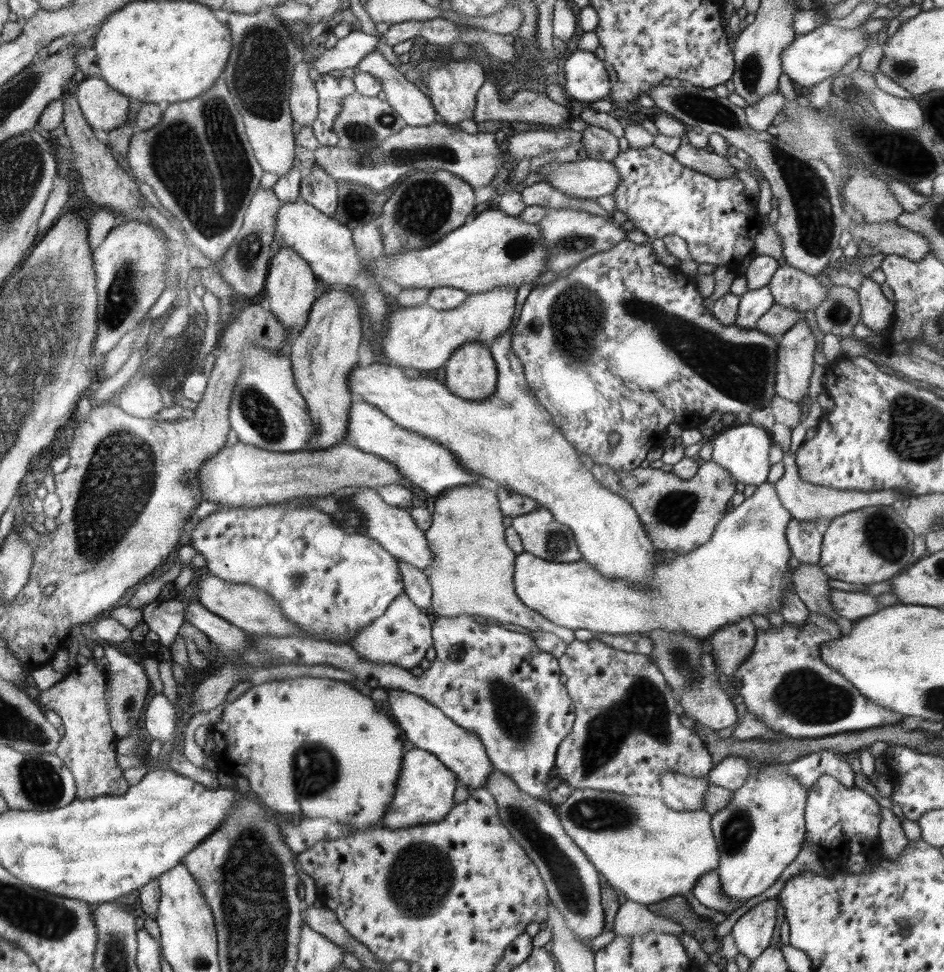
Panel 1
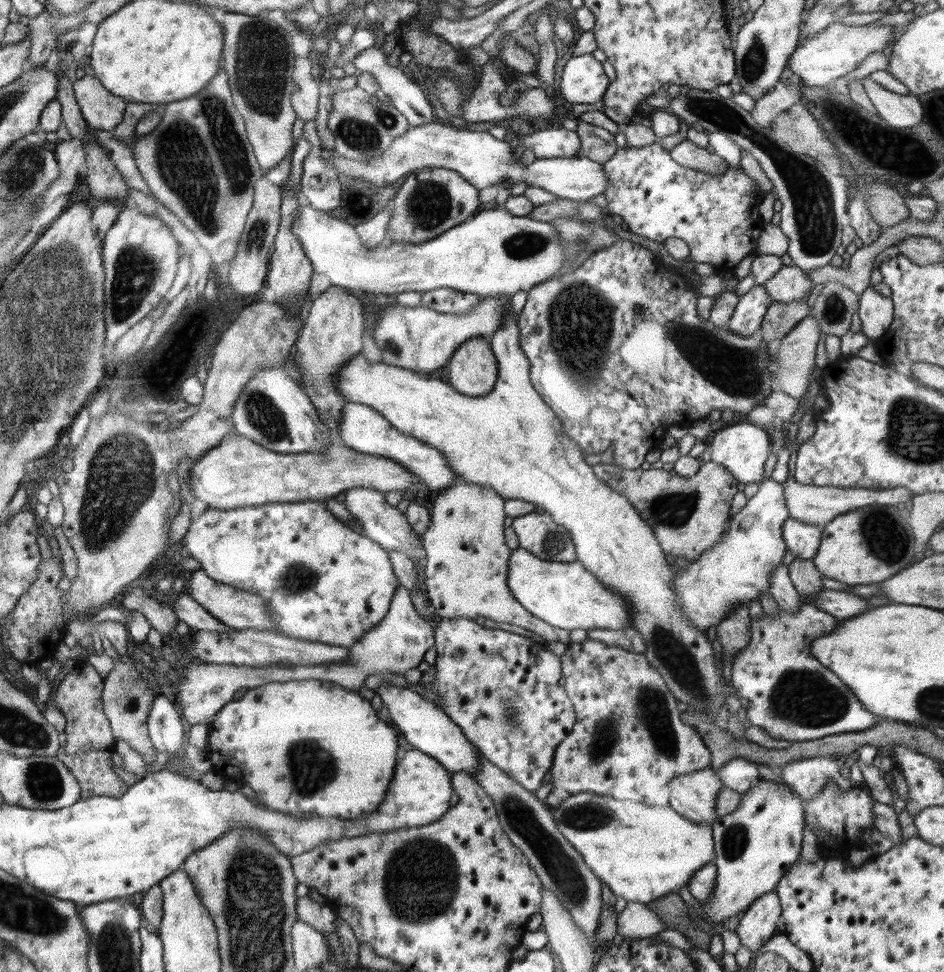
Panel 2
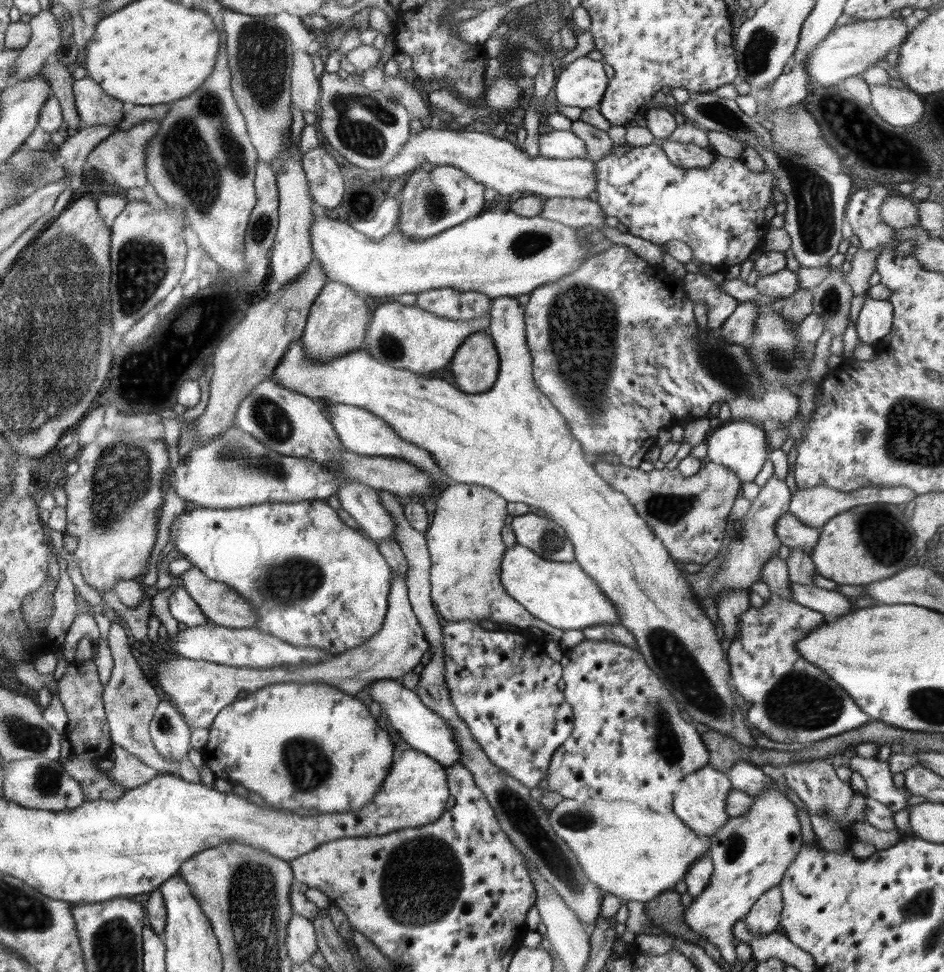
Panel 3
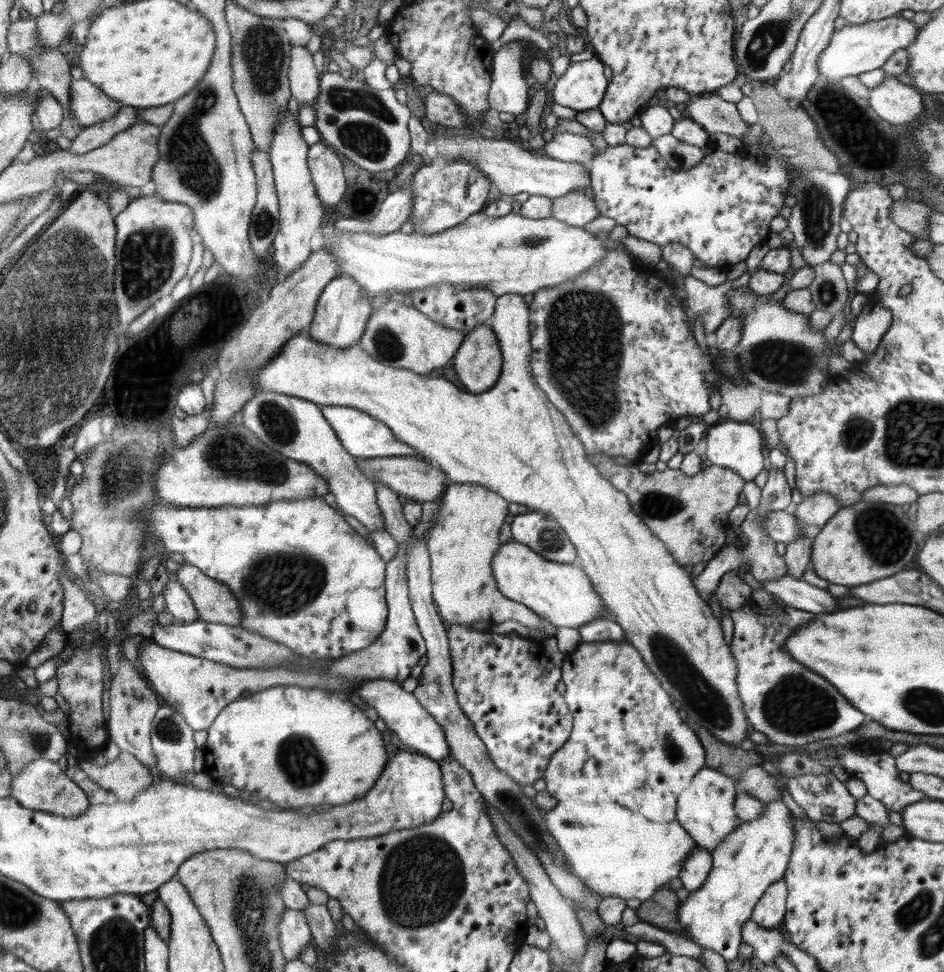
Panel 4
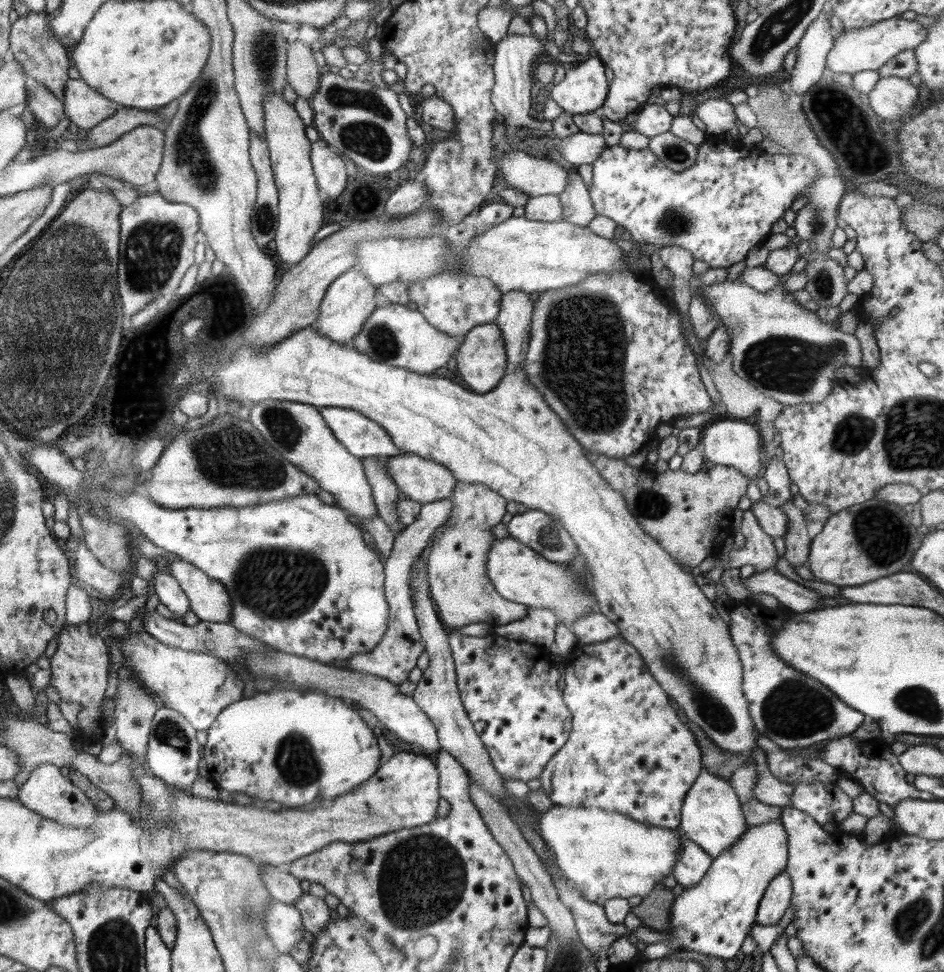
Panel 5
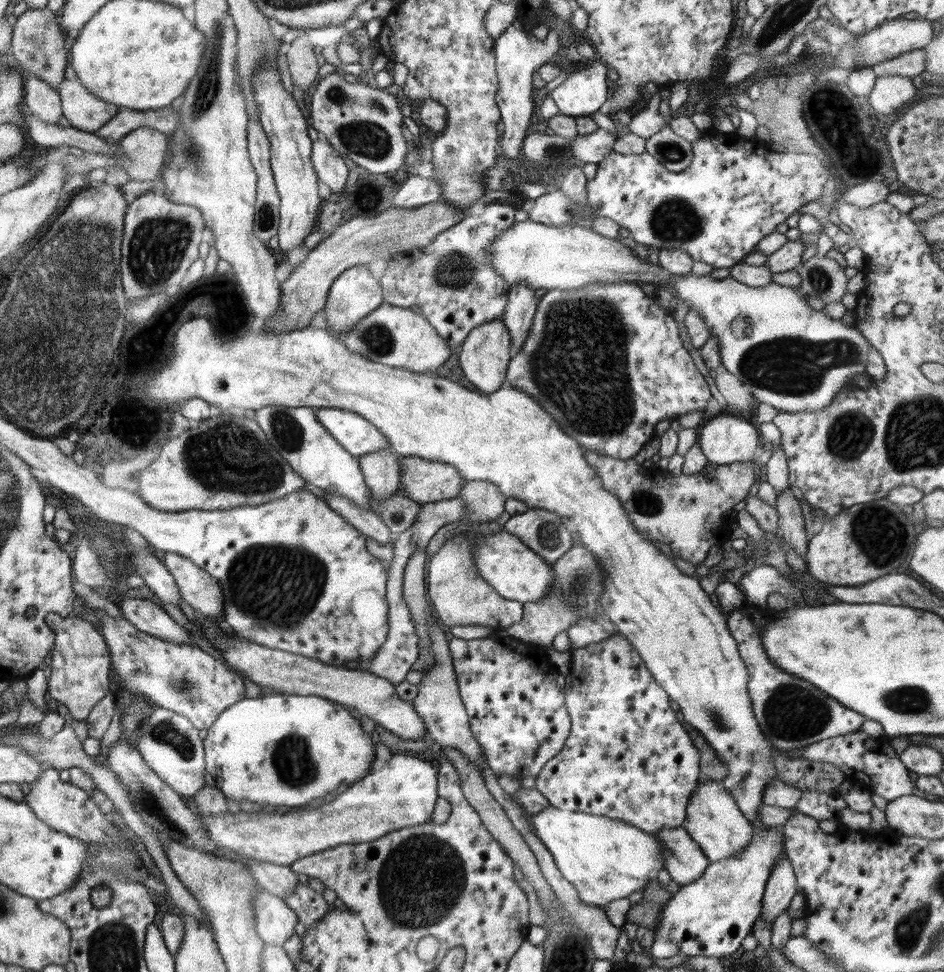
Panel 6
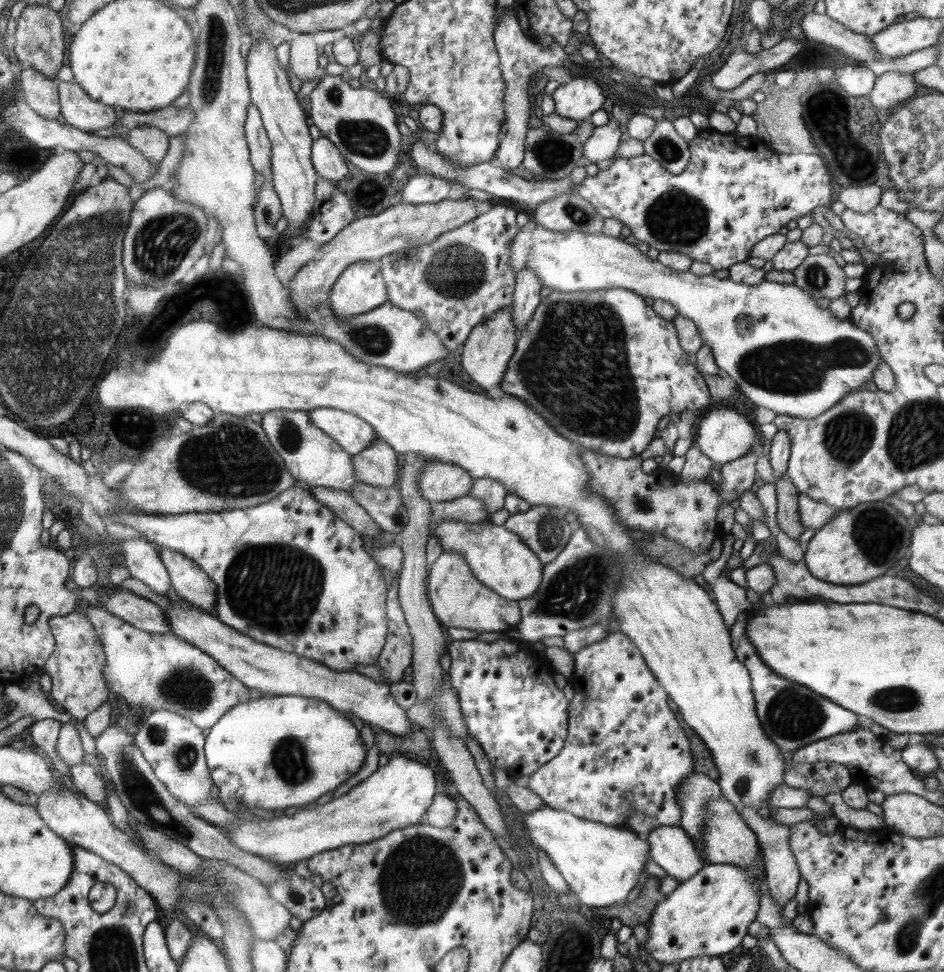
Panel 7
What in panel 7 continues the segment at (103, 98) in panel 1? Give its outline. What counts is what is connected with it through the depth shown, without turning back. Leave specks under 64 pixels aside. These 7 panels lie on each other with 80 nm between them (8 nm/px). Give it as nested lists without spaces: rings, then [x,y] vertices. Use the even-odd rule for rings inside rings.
[[[57,81],[61,114],[66,125],[94,133],[112,127],[117,120],[114,107],[96,102],[75,81]]]

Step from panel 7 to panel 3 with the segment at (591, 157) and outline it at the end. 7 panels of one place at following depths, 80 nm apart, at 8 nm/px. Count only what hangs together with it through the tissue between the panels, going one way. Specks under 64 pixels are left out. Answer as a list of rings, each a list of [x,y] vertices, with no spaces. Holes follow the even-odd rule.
[[[553,129],[541,134],[538,138],[538,154],[552,159],[587,159],[584,140],[568,130]]]

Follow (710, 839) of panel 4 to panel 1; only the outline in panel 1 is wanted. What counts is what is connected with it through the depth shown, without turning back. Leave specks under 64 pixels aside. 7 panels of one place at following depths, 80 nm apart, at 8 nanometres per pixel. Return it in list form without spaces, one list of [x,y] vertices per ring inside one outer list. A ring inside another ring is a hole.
[[[675,771],[660,775],[662,800],[668,808],[676,811],[703,809],[705,790],[711,785],[709,776],[689,777]]]

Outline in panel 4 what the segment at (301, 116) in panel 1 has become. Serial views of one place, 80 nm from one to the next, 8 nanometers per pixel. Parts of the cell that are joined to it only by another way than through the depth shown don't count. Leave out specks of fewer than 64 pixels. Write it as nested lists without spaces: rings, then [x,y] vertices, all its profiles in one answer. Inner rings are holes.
[[[294,46],[288,72],[291,96],[301,105],[314,106],[320,91],[320,74],[316,72],[312,54],[307,48]]]

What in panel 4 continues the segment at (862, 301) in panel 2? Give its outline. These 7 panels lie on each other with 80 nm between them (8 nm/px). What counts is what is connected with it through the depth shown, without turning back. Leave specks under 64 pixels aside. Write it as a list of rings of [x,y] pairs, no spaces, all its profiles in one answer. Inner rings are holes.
[[[870,301],[856,317],[851,339],[865,352],[865,359],[876,352],[880,339],[888,330],[892,319],[892,313],[888,308]]]

